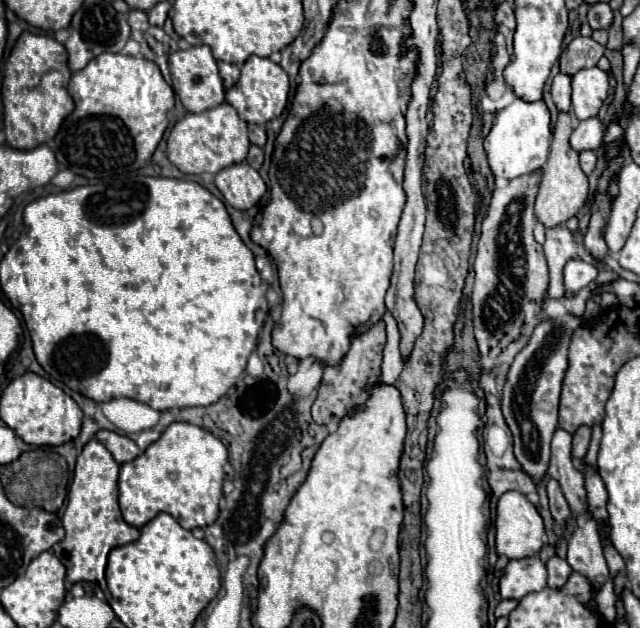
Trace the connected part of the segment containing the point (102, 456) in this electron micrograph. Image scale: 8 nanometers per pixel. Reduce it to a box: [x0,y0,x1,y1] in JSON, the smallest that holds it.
[54,438,140,600]

